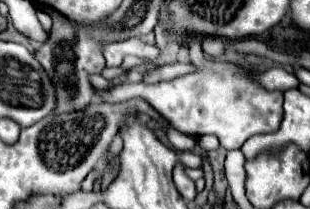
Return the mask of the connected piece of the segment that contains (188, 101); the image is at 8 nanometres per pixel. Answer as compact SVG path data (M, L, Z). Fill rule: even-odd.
M189 35L187 47L191 53L193 65L197 65L197 73L173 79L169 83L127 83L113 87L105 93L97 93L95 99L105 103L123 103L135 97L145 99L157 113L161 113L177 131L201 137L201 135L217 135L221 147L225 149L239 149L251 135L277 131L279 121L283 119L283 93L279 91L265 91L263 87L251 81L251 73L239 65L231 63L217 63L205 59L199 53L199 37ZM263 127L263 131L259 131Z

